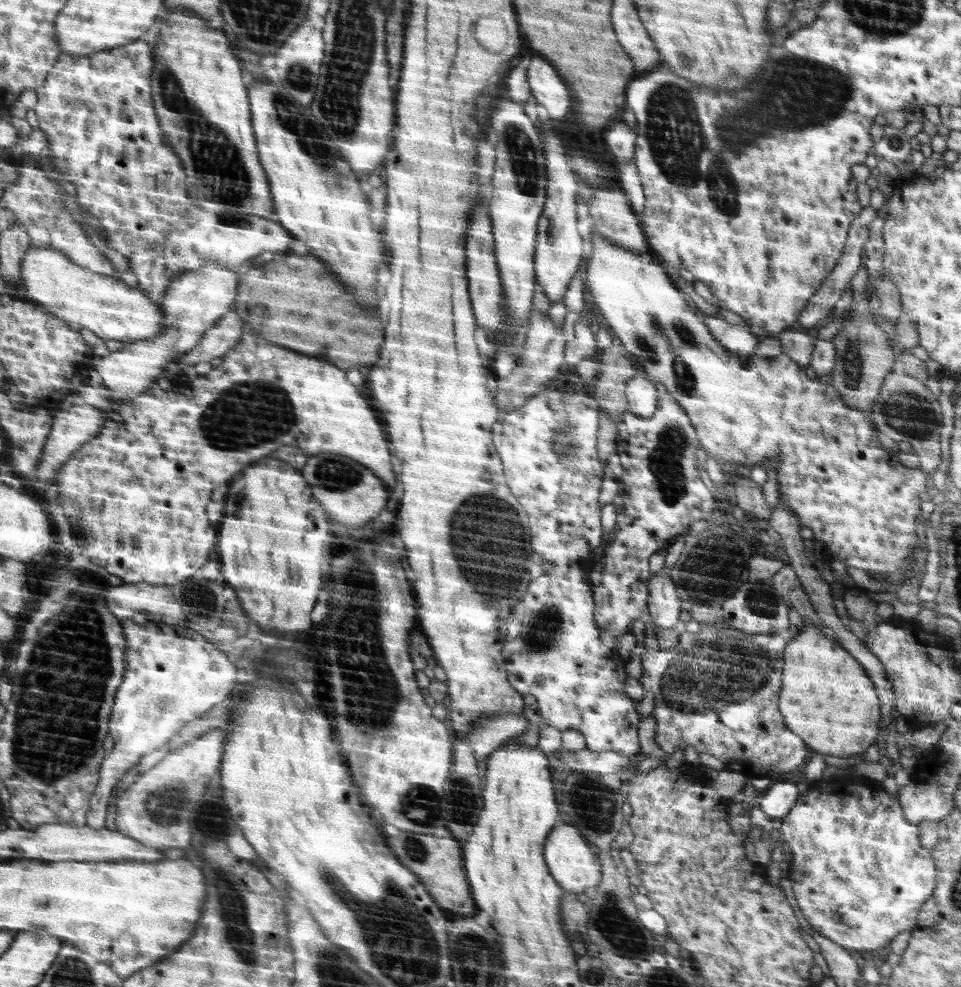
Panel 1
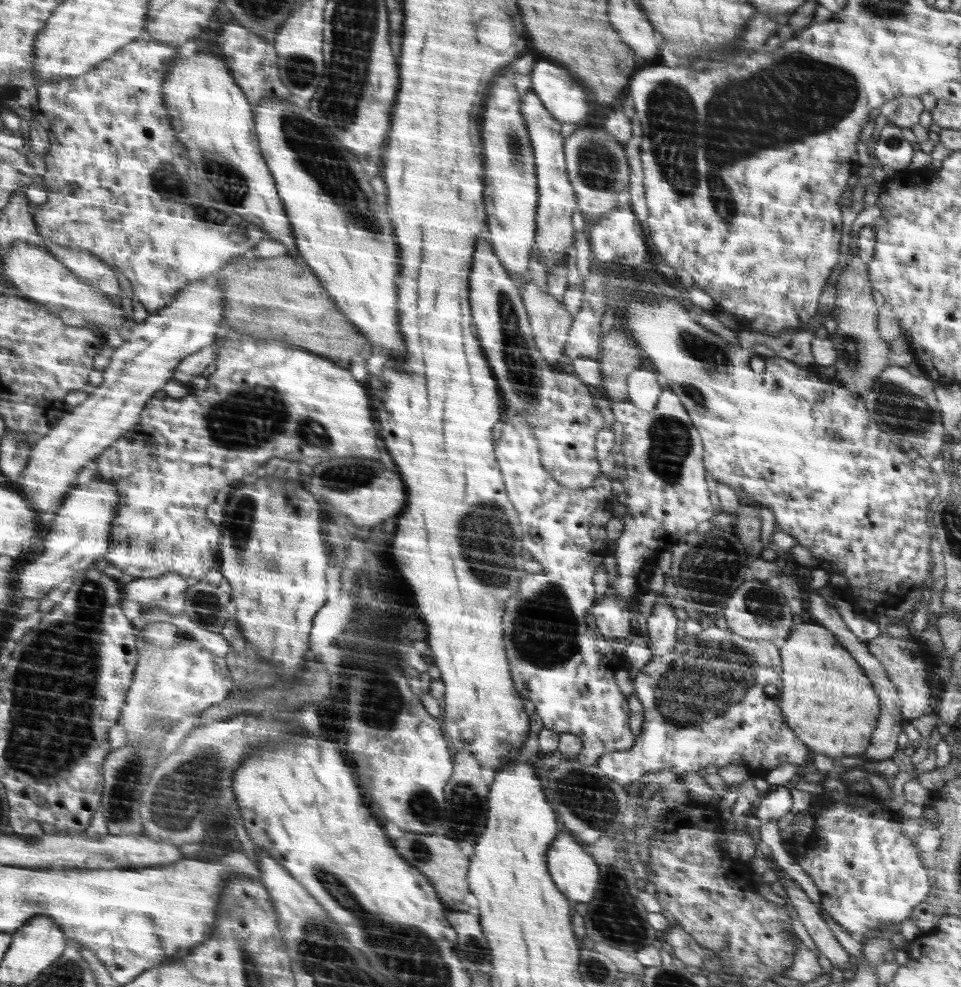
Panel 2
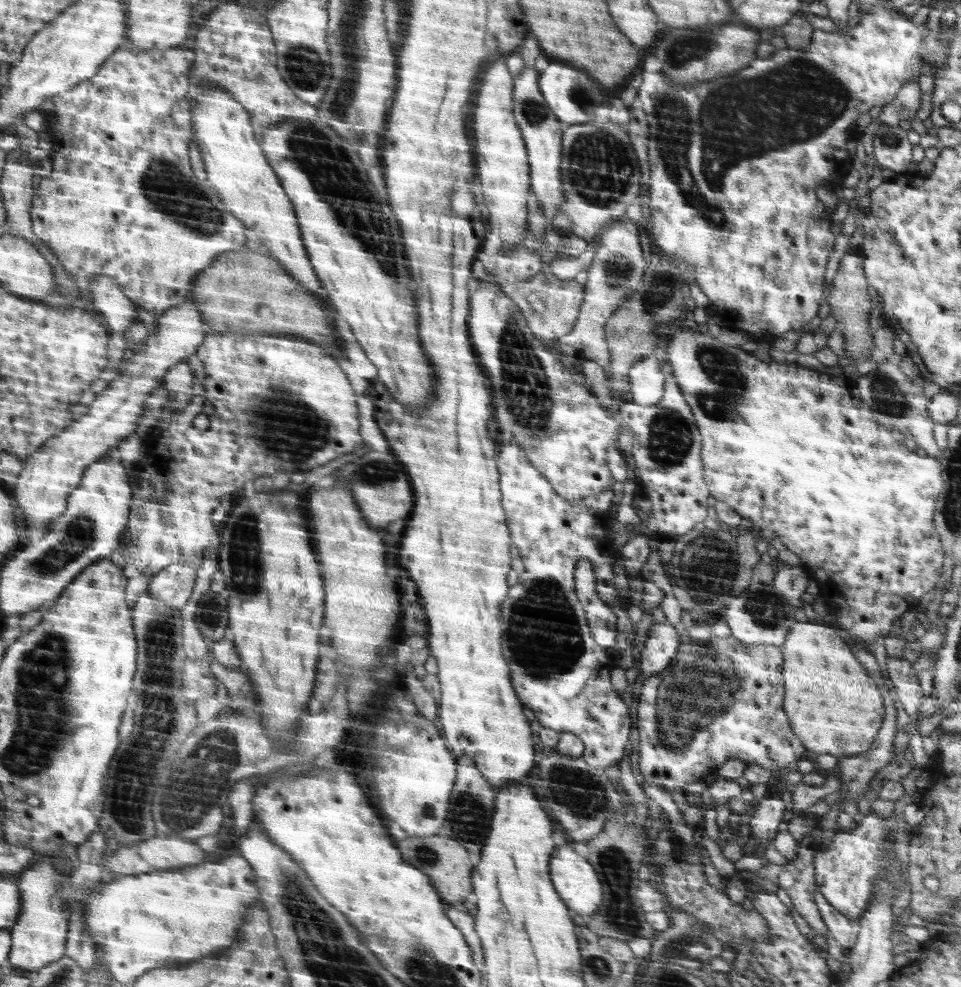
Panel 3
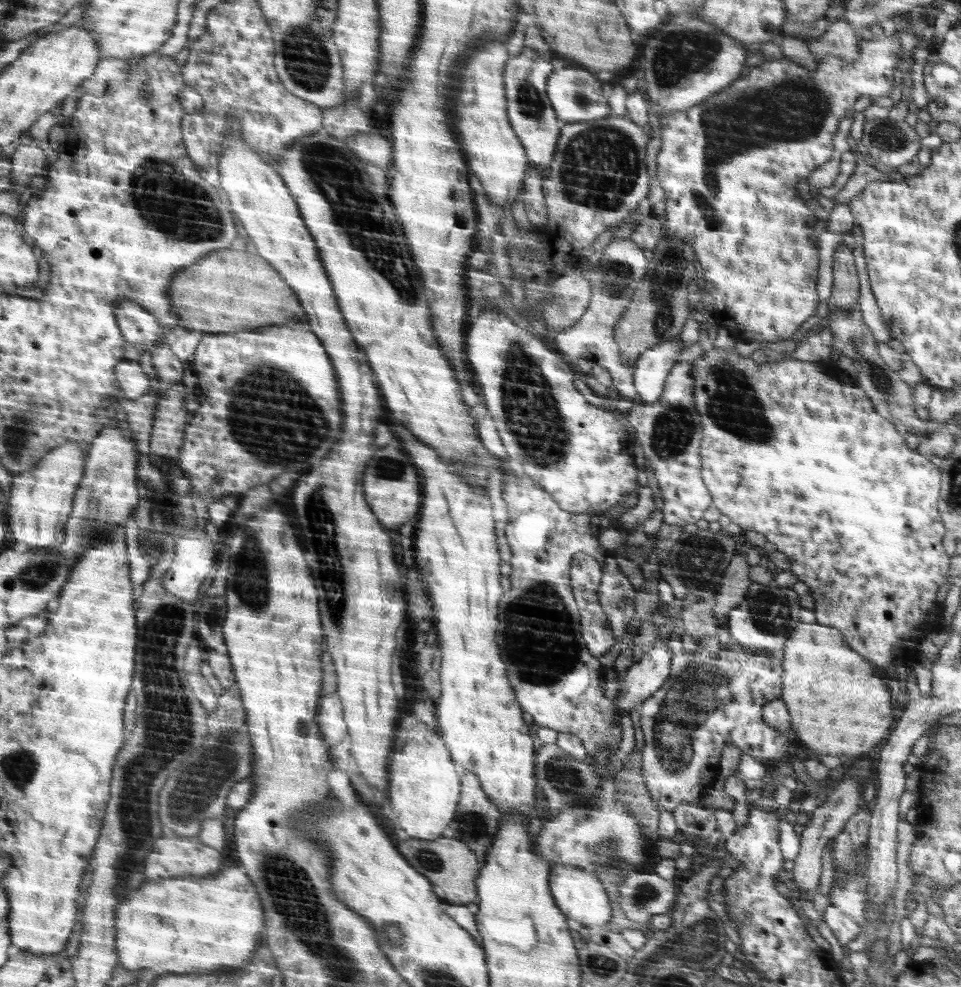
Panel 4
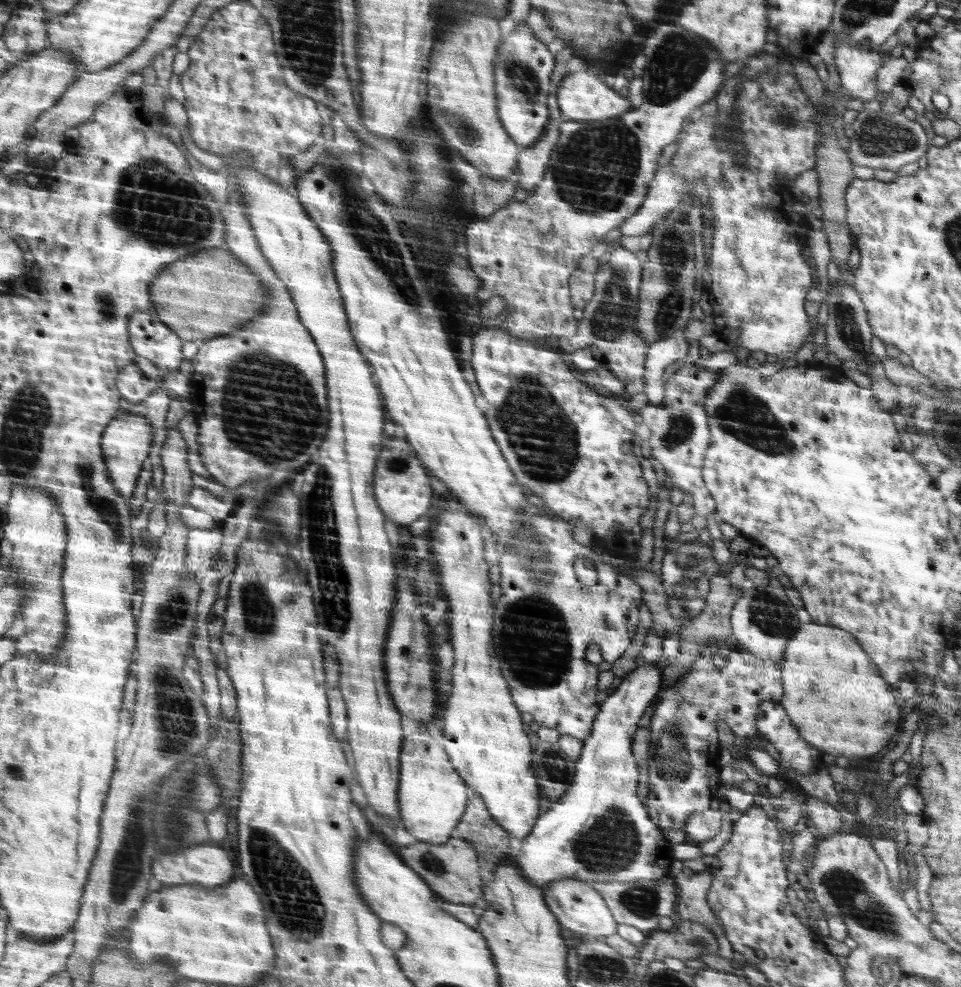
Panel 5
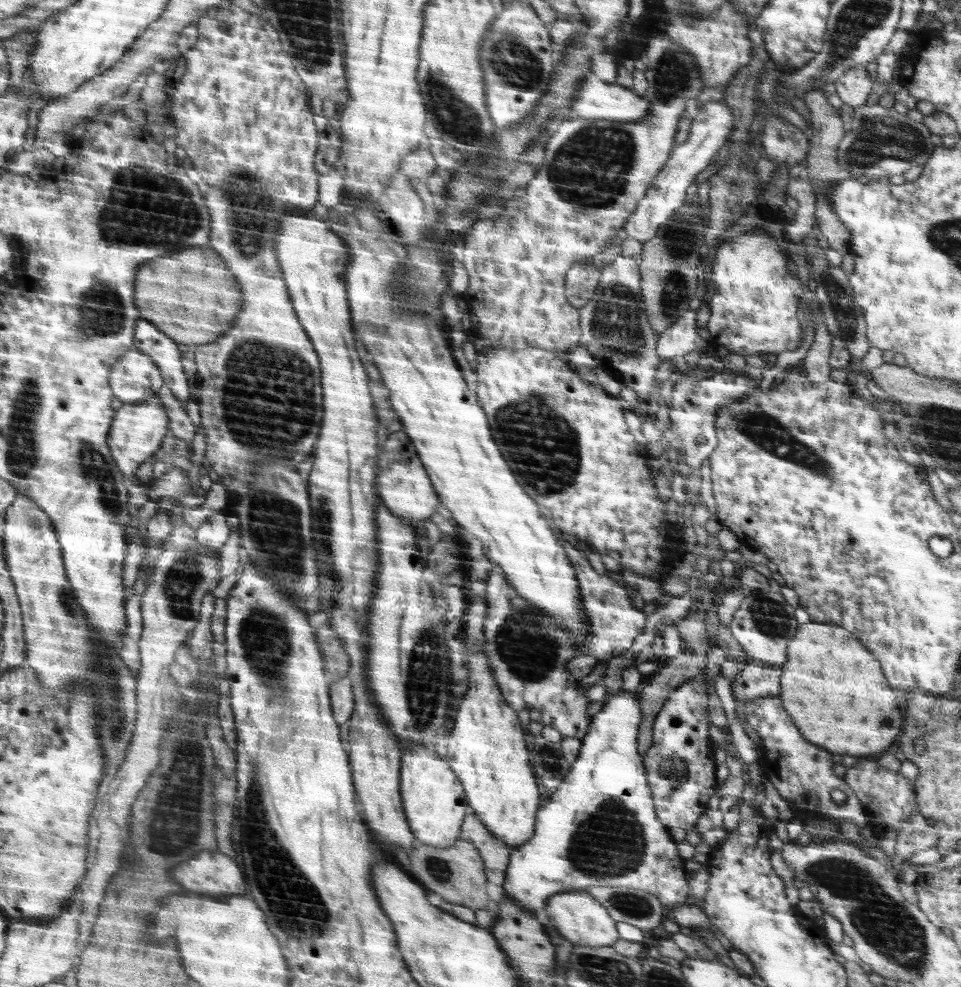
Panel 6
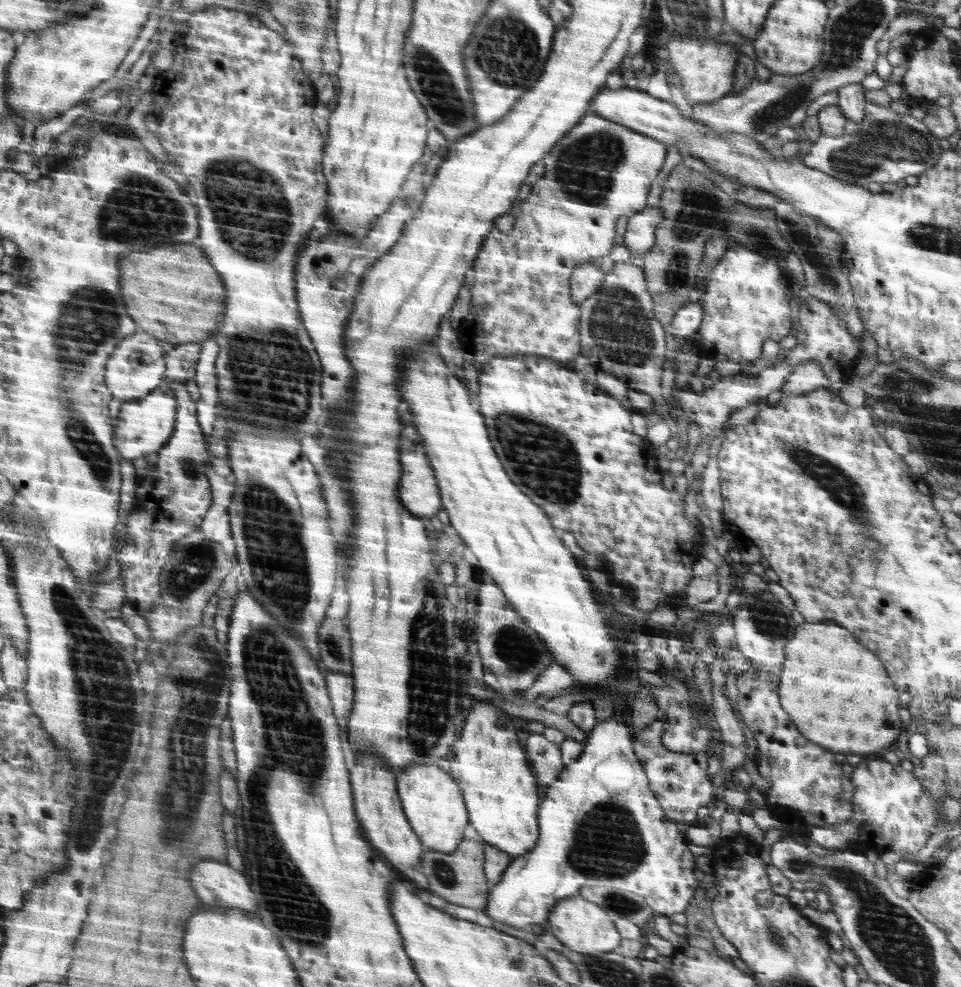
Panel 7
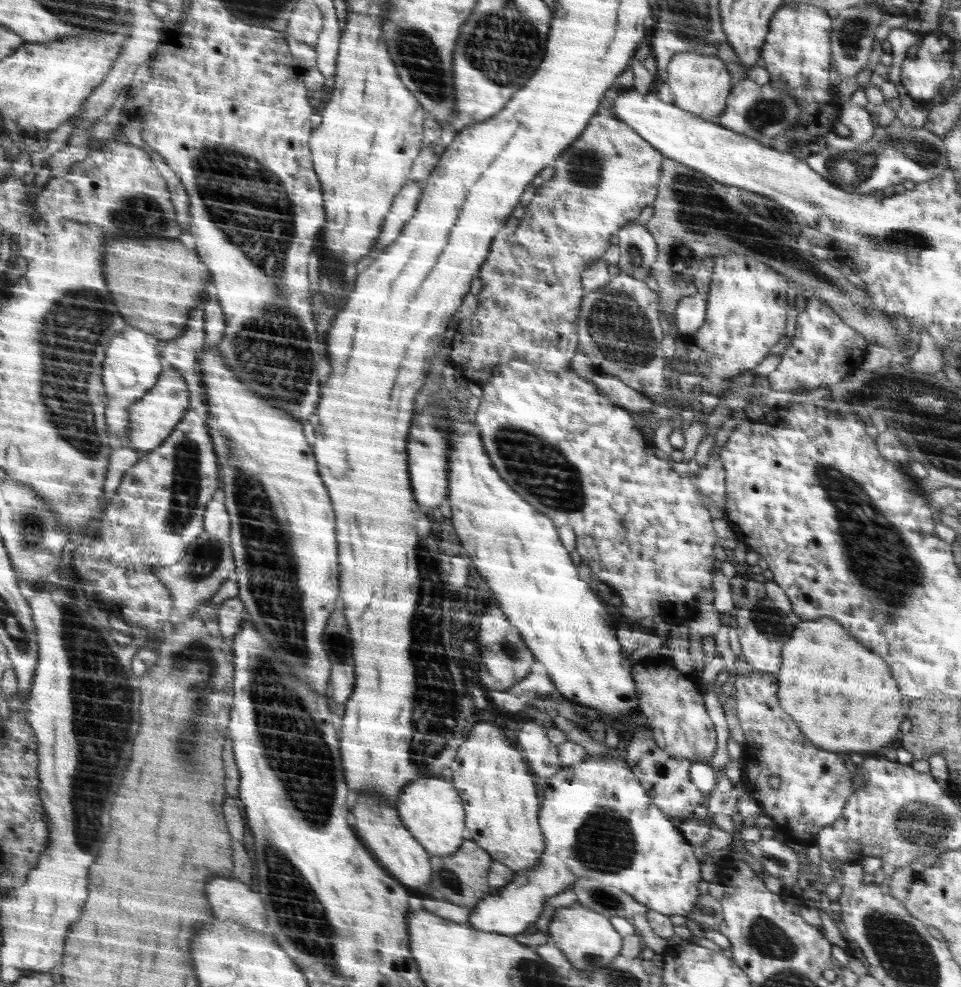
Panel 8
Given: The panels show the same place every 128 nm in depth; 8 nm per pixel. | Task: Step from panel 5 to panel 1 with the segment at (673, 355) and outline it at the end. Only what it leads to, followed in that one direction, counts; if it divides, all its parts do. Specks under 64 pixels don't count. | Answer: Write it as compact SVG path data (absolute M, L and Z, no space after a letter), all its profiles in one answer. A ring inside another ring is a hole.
M635 376L626 383L626 398L628 408L638 414L639 417L648 418L656 410L656 386L652 384L656 380L646 380L644 376Z

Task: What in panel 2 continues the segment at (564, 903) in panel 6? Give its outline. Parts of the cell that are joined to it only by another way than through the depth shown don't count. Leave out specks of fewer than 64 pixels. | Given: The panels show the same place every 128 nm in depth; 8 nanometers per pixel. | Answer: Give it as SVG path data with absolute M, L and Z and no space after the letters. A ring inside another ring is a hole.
M558 834L549 846L548 868L558 890L566 898L584 904L594 898L598 865L570 834Z

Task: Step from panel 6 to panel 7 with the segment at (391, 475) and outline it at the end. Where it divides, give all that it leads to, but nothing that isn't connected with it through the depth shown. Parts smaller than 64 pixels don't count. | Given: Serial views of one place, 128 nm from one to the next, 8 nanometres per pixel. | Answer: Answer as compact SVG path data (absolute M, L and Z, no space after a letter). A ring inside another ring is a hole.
M414 426L402 430L402 474L397 489L401 503L418 517L429 517L443 507L437 477L422 448L421 434Z

